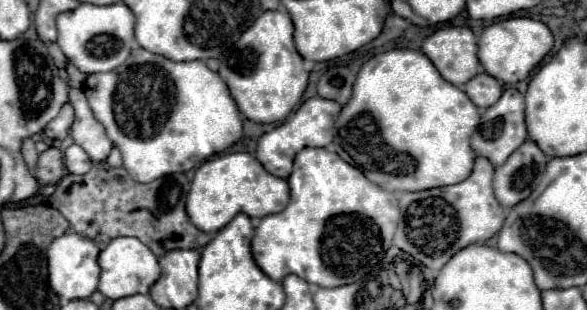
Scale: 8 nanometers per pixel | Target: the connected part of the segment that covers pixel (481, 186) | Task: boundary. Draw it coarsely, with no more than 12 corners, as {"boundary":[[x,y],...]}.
{"boundary":[[494,166],[400,194],[394,246],[432,270],[506,220]]}

